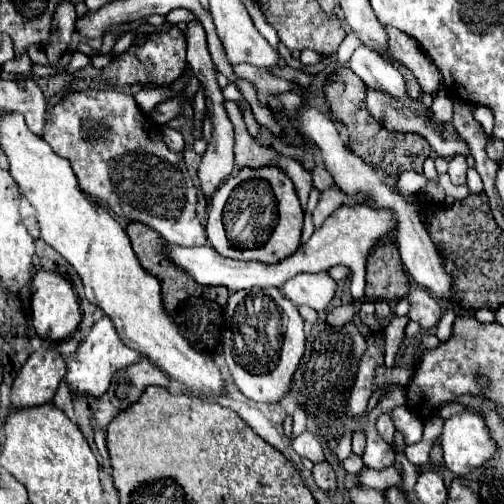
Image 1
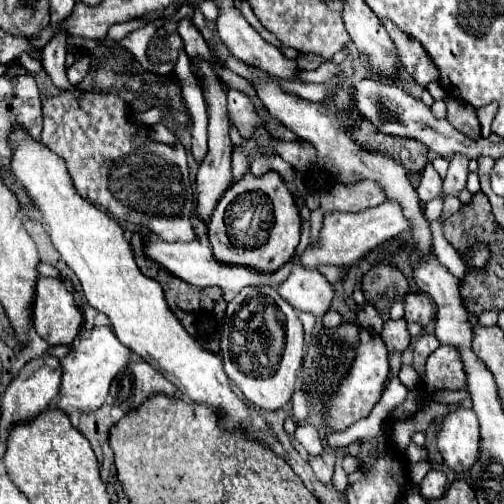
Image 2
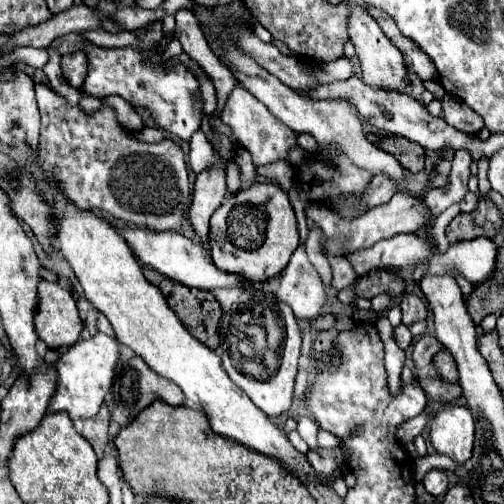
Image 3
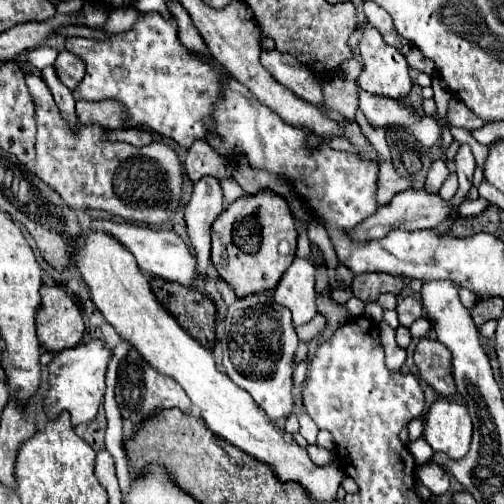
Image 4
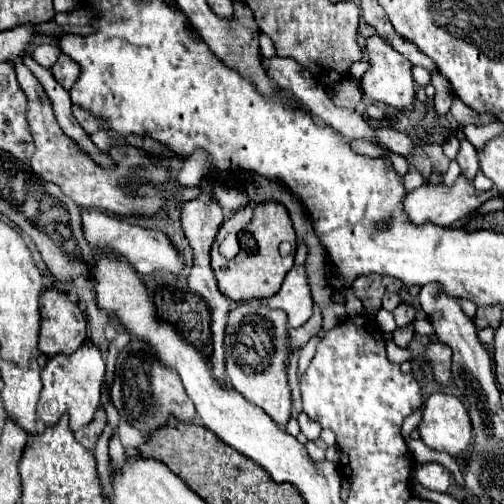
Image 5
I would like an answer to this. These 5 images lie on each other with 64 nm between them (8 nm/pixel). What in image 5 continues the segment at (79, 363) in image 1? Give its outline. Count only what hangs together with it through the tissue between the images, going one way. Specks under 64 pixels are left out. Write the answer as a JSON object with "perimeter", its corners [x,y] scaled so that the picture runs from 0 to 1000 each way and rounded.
{"perimeter":[[[163,687],[139,706],[115,702],[95,710],[95,722],[83,734],[87,770],[75,798],[75,825],[83,829],[83,837],[91,845],[107,845],[119,833],[119,825],[135,817],[143,857],[179,841],[198,802],[198,766],[206,758],[206,738],[210,738],[206,702],[190,687]]]}

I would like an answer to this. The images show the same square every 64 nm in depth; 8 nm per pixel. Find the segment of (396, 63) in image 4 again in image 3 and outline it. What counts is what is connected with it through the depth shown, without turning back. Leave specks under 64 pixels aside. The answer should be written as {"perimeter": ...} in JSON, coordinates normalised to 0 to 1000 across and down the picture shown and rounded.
{"perimeter":[[[702,12],[690,40],[694,40],[690,44],[694,48],[694,79],[706,91],[706,107],[710,107],[714,135],[718,135],[714,155],[738,175],[766,175],[766,179],[782,179],[782,183],[802,179],[810,171],[810,139],[806,139],[794,99],[786,91],[778,91],[778,83],[762,71],[758,56],[746,44],[738,44],[738,36],[726,28],[722,16]]]}

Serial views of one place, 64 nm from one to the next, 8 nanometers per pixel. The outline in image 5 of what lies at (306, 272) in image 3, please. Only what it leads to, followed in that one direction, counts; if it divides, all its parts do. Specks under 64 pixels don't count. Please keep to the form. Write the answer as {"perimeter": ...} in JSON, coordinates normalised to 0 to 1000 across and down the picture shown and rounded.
{"perimeter":[[[583,528],[556,571],[552,583],[532,591],[536,611],[556,611],[571,623],[571,651],[595,651],[619,627],[623,599],[615,587],[615,567],[603,528]]]}

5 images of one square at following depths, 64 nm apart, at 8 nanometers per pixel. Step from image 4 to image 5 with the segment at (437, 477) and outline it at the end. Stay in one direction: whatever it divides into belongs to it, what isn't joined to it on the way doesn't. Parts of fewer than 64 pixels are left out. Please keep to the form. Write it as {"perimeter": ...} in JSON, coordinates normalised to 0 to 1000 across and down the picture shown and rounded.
{"perimeter":[[[849,917],[849,921],[837,921],[829,929],[825,952],[841,968],[853,968],[853,972],[865,972],[865,976],[885,976],[885,968],[893,960],[893,937],[869,917]]]}

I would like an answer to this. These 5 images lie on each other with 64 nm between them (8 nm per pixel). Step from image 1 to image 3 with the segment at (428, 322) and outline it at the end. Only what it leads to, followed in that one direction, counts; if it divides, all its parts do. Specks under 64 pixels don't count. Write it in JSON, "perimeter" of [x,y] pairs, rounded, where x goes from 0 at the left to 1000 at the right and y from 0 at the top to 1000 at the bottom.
{"perimeter":[[[821,583],[798,587],[794,615],[798,615],[798,643],[821,643],[829,635],[845,635],[845,627],[849,627],[845,599]]]}

